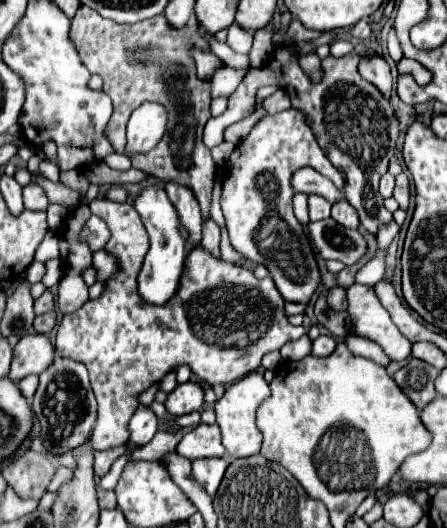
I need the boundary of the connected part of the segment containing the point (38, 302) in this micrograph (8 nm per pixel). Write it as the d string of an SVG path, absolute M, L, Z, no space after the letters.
M47 289L39 299L35 299L35 313L43 315L43 313L53 311L53 309L55 309L55 299L53 299L53 293Z

